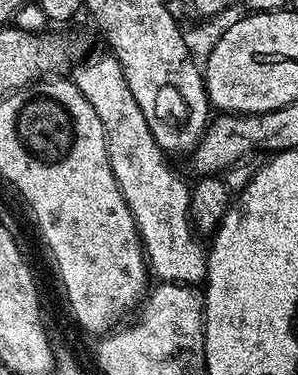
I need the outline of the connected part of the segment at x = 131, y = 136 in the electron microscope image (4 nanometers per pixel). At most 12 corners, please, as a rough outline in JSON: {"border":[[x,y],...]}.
{"border":[[104,53],[71,80],[101,120],[150,272],[202,284],[190,184]]}

